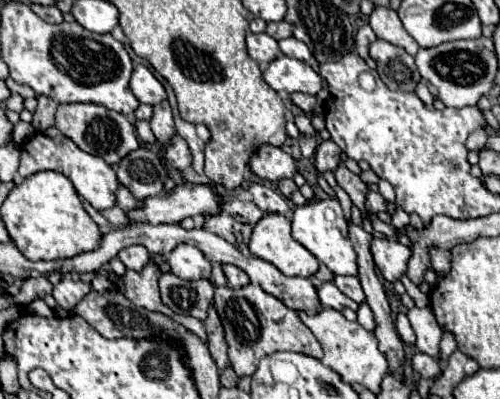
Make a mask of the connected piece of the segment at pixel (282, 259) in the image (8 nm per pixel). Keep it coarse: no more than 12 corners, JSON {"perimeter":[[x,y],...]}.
{"perimeter":[[266,213],[250,253],[284,275],[310,277],[318,259],[292,237],[290,219]]}

